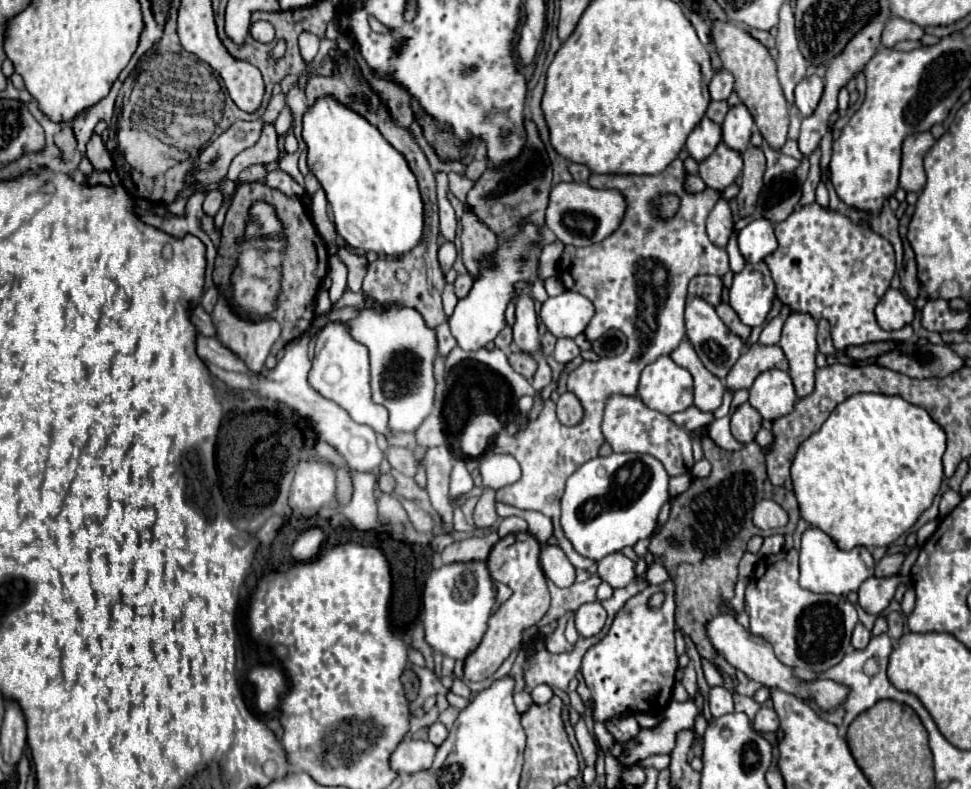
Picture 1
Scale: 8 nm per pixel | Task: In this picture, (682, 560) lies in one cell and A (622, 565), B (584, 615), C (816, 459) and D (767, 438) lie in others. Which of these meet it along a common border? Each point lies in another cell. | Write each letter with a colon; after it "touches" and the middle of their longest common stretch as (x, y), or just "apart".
A: apart
B: apart
C: touches (797, 505)
D: touches (759, 446)

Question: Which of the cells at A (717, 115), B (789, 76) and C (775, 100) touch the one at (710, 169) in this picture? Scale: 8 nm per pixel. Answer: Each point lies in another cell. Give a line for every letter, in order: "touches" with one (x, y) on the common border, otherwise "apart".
A: apart
B: apart
C: apart

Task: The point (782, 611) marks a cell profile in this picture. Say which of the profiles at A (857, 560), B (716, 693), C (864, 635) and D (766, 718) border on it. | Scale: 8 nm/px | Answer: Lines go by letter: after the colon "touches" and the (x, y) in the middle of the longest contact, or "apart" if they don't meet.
A: touches (809, 589)
B: apart
C: touches (851, 636)
D: apart

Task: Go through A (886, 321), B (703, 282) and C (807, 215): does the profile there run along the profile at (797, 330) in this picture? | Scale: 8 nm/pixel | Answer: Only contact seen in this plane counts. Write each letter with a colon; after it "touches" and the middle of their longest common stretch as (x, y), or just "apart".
A: apart
B: apart
C: touches (806, 314)

